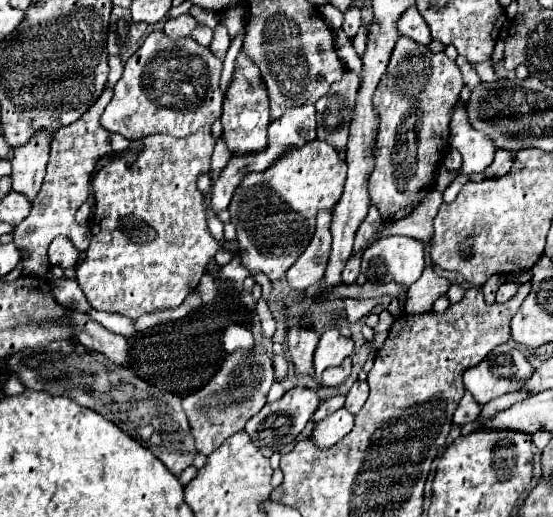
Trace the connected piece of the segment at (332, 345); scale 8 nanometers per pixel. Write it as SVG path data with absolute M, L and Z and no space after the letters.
M330 329L320 337L320 343L314 353L314 379L319 380L326 367L340 365L354 351L354 341L350 337L342 337L338 329Z

